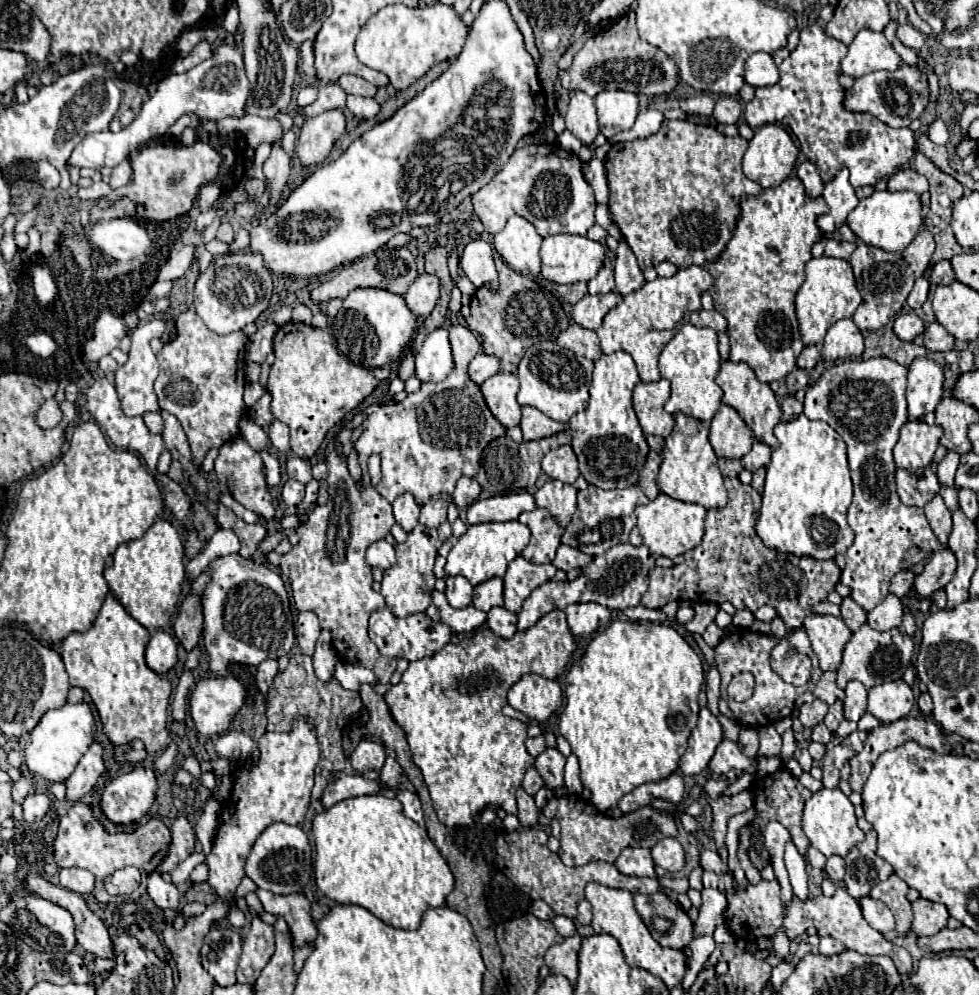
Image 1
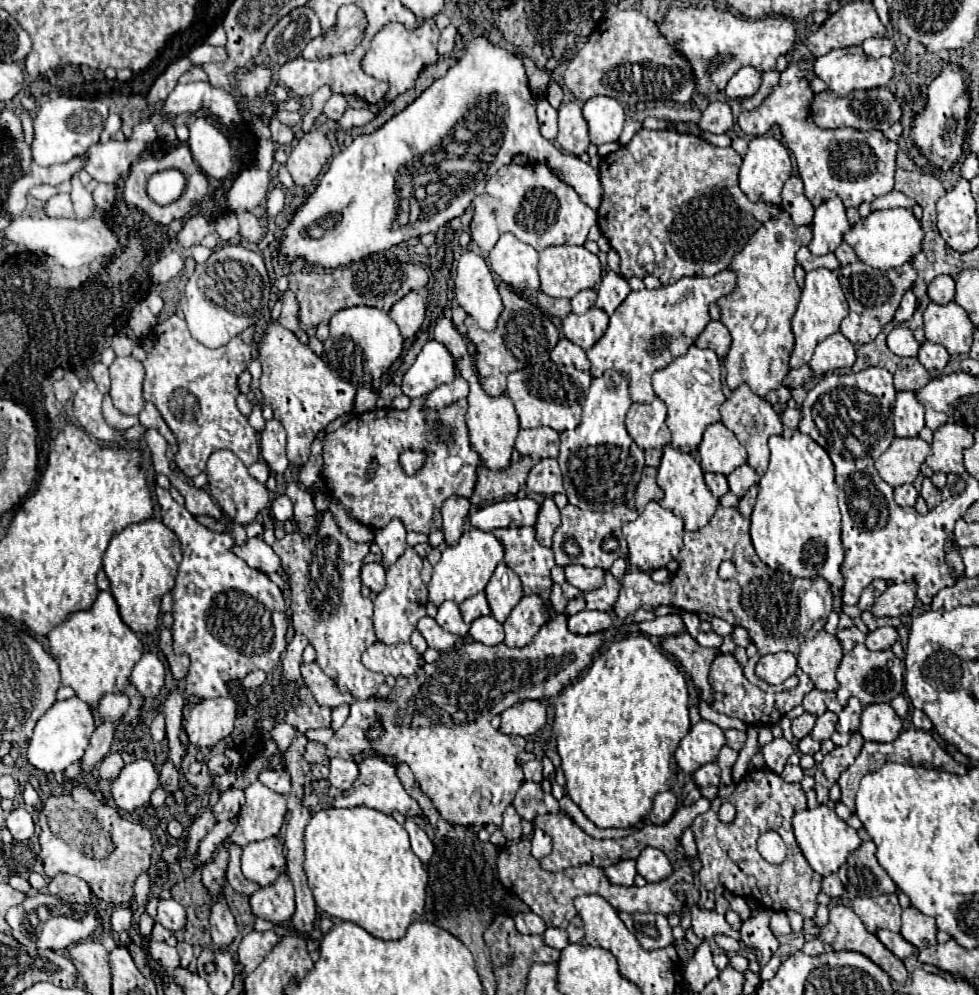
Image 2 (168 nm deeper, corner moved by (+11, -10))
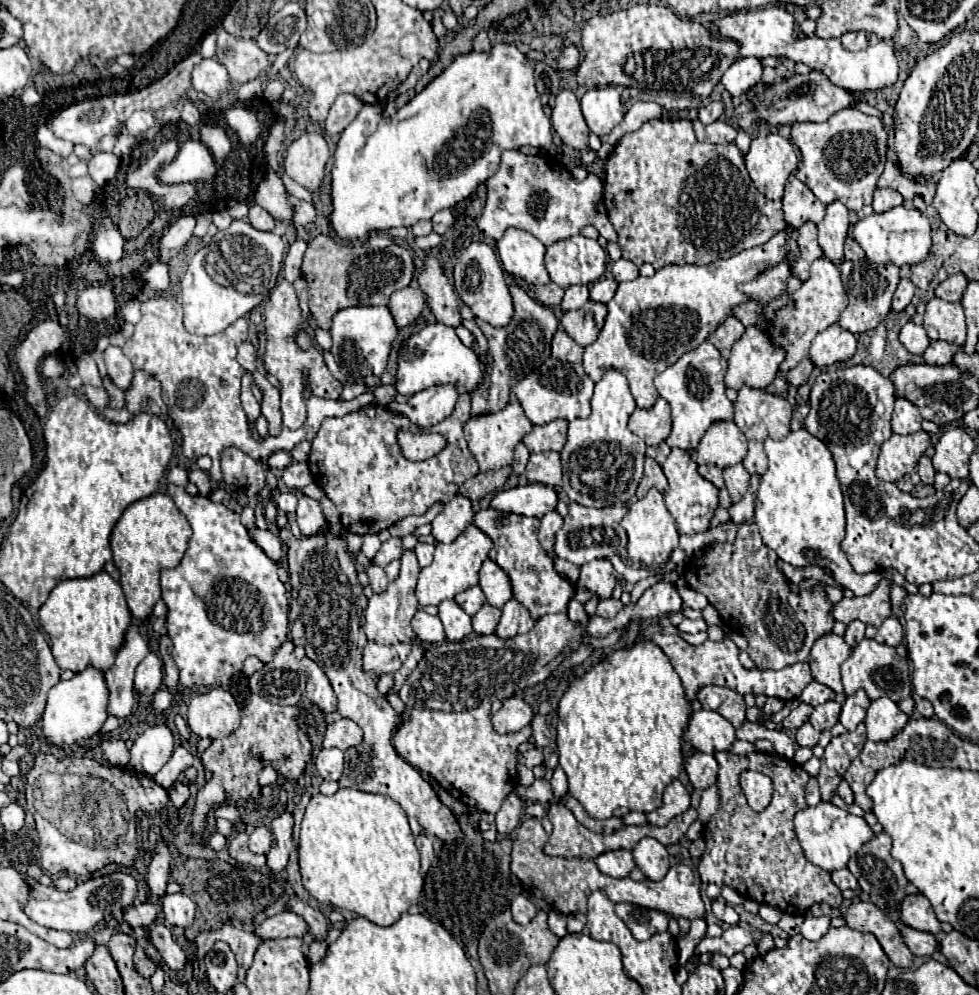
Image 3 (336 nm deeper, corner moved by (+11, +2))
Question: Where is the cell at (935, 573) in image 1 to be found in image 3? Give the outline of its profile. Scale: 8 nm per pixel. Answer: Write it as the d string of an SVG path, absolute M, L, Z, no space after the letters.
M882 580L878 588L870 596L852 596L852 598L842 598L838 604L832 604L832 618L850 624L852 620L862 620L868 626L878 628L886 618L892 616L890 610L890 582Z

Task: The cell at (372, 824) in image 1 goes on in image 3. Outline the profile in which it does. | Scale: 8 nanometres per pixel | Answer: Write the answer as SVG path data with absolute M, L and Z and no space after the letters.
M354 788L338 790L334 796L316 794L306 806L298 842L298 864L302 886L320 904L356 912L378 926L392 926L400 914L418 902L424 880L420 876L420 852L414 844L404 808L382 794L368 794Z

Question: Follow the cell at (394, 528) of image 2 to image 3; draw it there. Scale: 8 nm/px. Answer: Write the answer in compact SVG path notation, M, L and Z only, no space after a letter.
M390 538L388 542L384 542L380 546L376 556L372 558L372 564L378 564L378 566L384 568L392 560L400 560L400 556L402 556L402 540L400 538Z

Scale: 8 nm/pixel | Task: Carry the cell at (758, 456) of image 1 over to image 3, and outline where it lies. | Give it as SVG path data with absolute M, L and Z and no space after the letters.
M734 464L734 466L728 466L724 470L724 480L726 480L726 488L728 488L728 494L732 498L732 502L740 502L742 496L746 494L748 490L748 482L750 482L750 474L744 470L742 464Z

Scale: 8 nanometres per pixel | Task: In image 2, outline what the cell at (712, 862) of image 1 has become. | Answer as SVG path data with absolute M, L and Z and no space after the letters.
M644 848L636 860L638 874L648 882L660 882L672 874L672 864L658 848Z

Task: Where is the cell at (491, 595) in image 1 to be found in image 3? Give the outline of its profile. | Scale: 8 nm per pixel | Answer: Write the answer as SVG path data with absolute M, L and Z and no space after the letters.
M472 586L472 588L468 588L466 592L462 592L462 594L458 594L456 598L456 604L466 612L466 614L476 614L480 608L482 608L482 604L486 602L486 598L484 598L484 592L480 590L480 586Z

